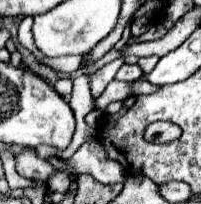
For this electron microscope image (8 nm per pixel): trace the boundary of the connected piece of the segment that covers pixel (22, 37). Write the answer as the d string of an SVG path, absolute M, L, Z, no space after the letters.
M26 16L20 23L19 27L18 27L18 42L25 47L26 49L28 49L31 53L33 53L37 59L40 62L43 62L45 56L43 55L43 53L36 47L34 40L33 40L33 36L32 36L32 32L31 32L31 28L33 25L33 17L32 16Z

